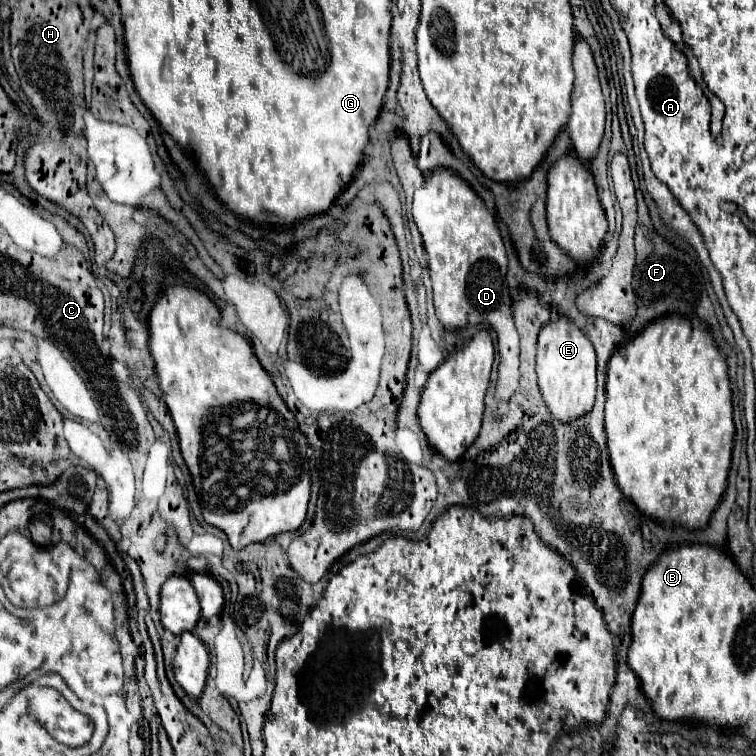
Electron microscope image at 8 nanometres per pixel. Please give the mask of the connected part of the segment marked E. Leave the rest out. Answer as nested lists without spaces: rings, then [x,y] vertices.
[[[562,315],[550,321],[538,335],[536,377],[546,409],[560,423],[572,423],[592,411],[596,395],[596,351],[590,339]]]

